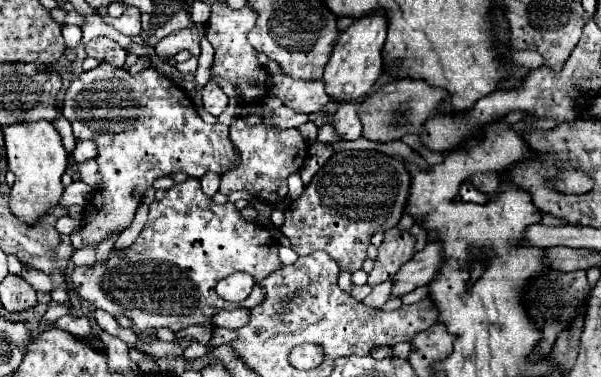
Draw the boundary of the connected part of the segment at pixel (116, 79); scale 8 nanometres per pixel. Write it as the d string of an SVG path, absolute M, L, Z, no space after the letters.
M101 62L97 68L83 72L71 82L65 94L63 116L71 122L77 140L93 140L97 144L97 164L103 178L101 188L95 190L93 200L85 206L85 218L81 228L69 236L75 248L89 246L91 242L99 244L107 234L127 228L141 204L145 190L153 186L157 178L173 172L185 172L187 176L201 178L203 174L207 174L207 170L225 174L229 166L237 162L237 152L229 140L229 128L219 122L203 122L193 102L187 100L185 92L173 80L159 74L155 68L145 68L133 76L125 68L113 68Z

